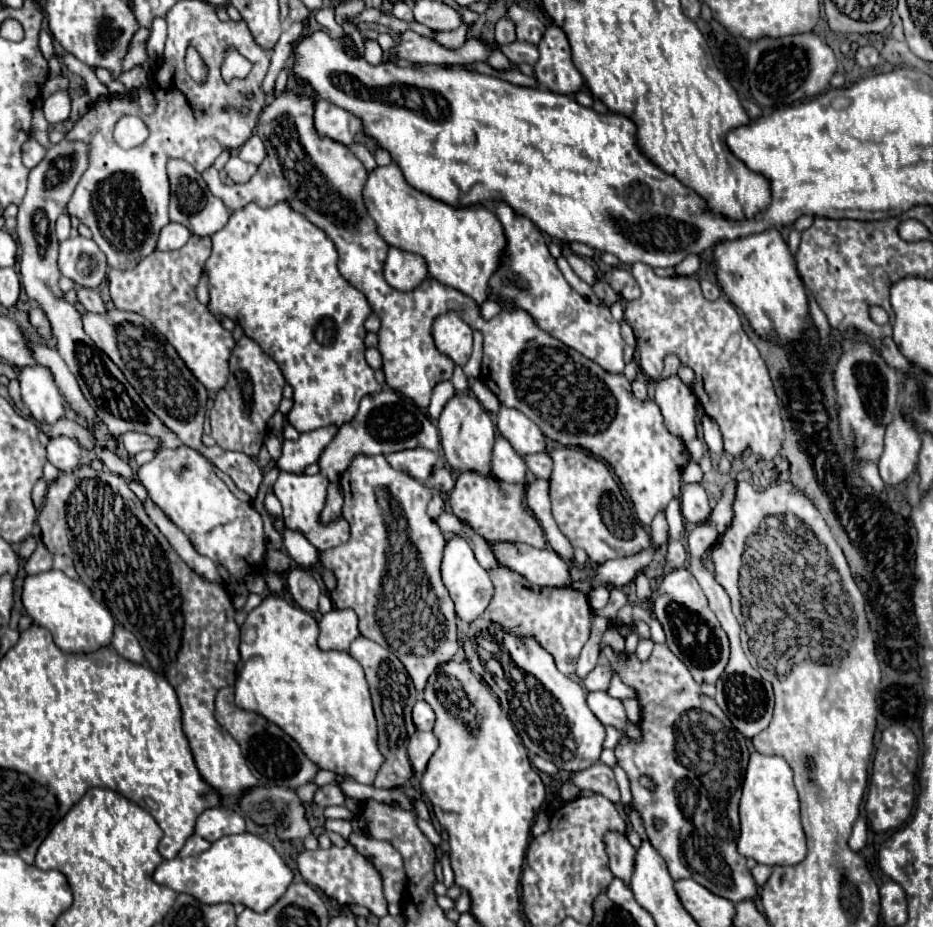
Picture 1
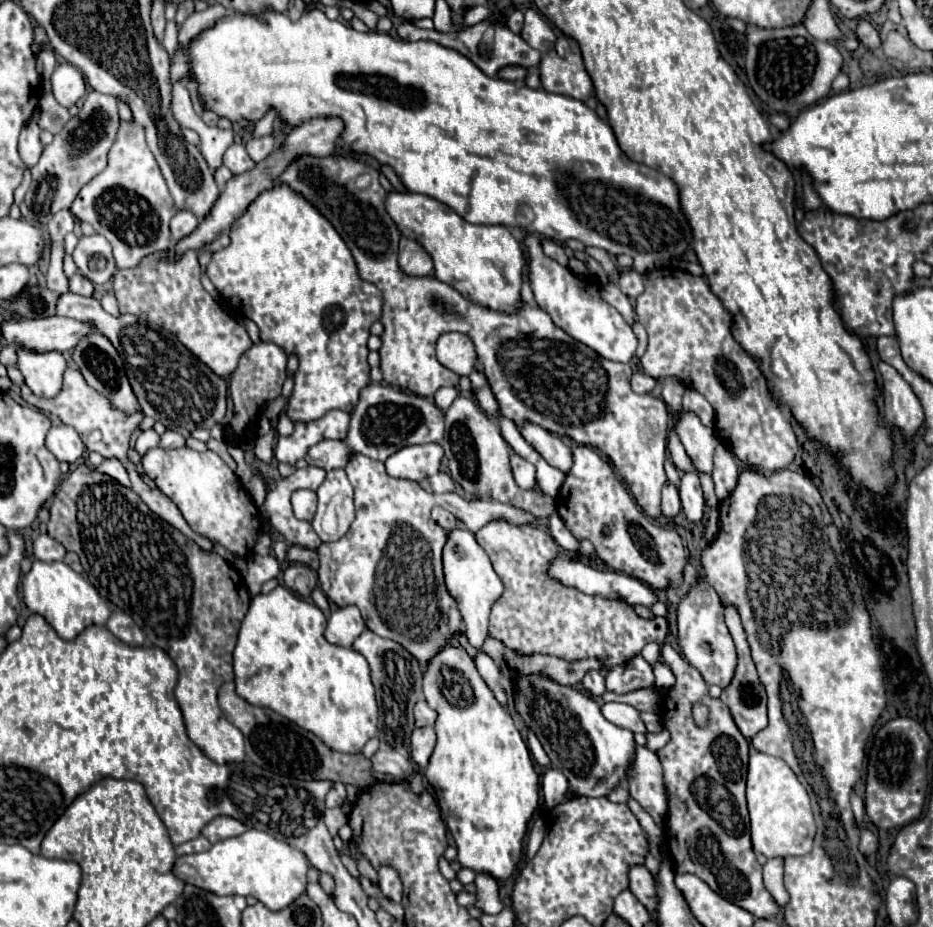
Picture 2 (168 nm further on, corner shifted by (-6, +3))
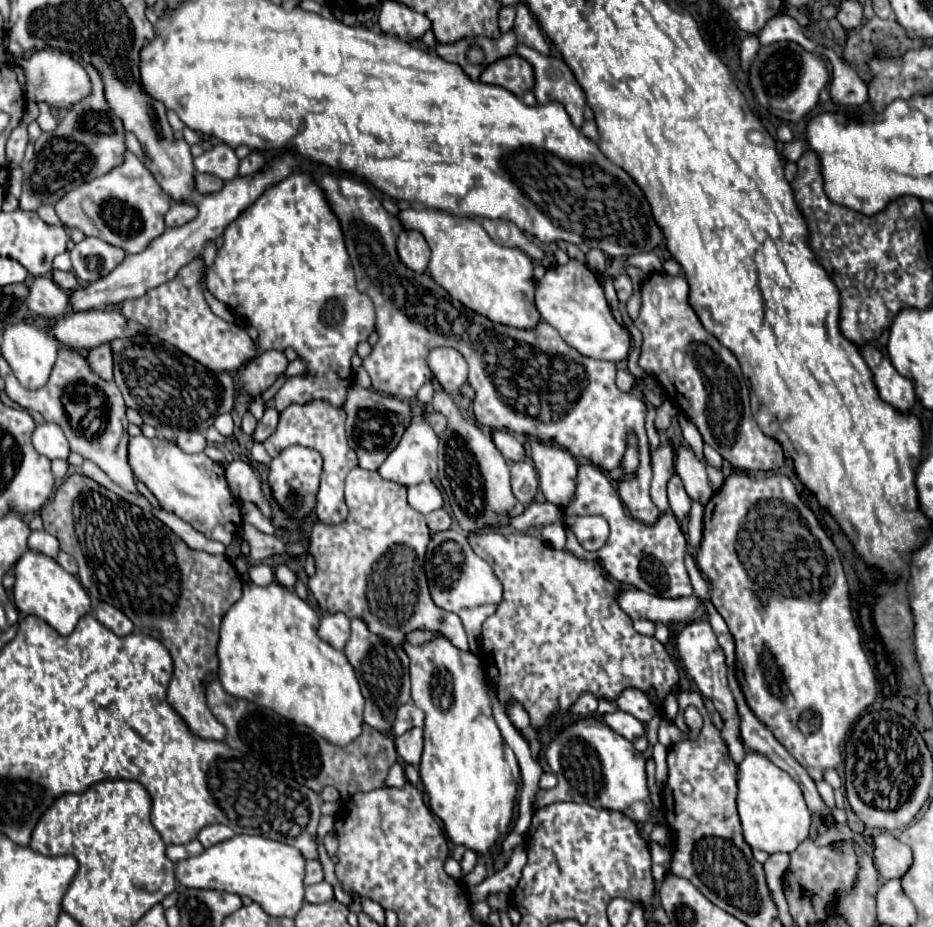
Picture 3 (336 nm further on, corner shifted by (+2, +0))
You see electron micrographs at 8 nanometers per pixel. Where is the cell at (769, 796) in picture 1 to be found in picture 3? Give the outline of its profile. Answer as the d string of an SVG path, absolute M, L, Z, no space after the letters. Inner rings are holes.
M747 753L743 763L739 765L737 785L738 814L743 823L745 841L751 845L751 849L761 849L767 853L791 853L801 841L805 841L805 837L809 837L811 813L803 801L799 785L765 755Z

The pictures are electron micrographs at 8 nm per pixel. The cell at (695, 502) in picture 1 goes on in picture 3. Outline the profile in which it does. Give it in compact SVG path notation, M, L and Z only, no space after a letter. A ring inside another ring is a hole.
M673 475L667 483L667 495L669 495L669 505L671 505L671 511L673 515L681 521L689 515L689 509L691 509L691 499L689 495L685 493L685 487L679 479L679 475Z

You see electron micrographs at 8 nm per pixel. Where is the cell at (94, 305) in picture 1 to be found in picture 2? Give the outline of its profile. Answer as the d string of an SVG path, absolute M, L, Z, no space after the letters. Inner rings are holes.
M79 272L73 278L69 278L69 288L71 288L71 292L81 294L81 296L93 296L93 290L95 290L93 284Z

